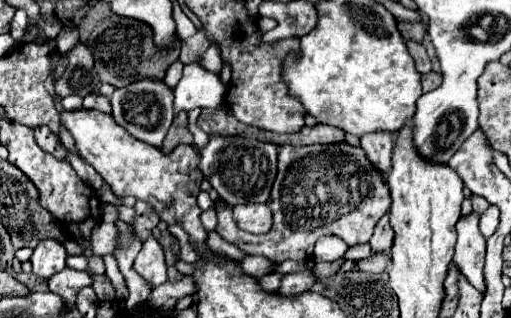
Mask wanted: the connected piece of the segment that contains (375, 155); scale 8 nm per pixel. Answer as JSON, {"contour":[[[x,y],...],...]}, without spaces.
{"contour":[[[368,133],[362,137],[362,149],[366,151],[368,161],[384,181],[388,179],[388,173],[392,169],[392,149],[394,149],[394,135],[390,133]]]}

